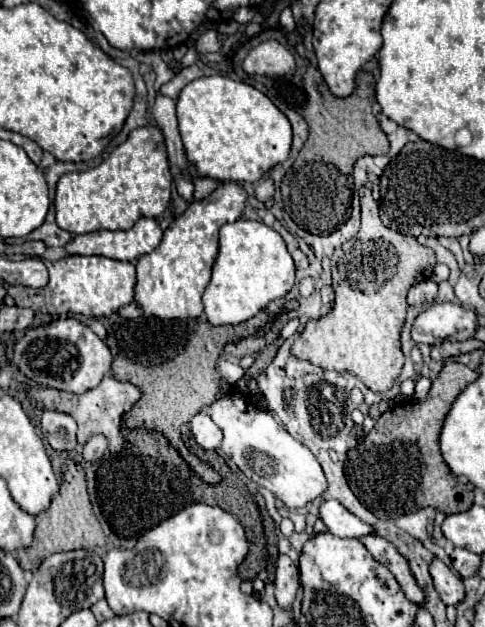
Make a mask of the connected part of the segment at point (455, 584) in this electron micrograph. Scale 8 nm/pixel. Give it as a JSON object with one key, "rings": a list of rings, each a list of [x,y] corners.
{"rings":[[[433,557],[433,563],[429,565],[429,573],[433,577],[433,585],[437,587],[437,593],[445,605],[457,605],[465,597],[465,587],[461,579],[437,557]]]}

